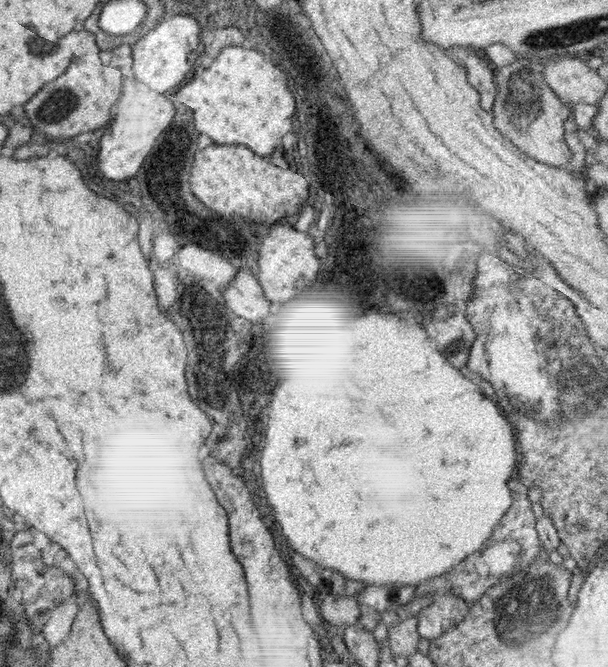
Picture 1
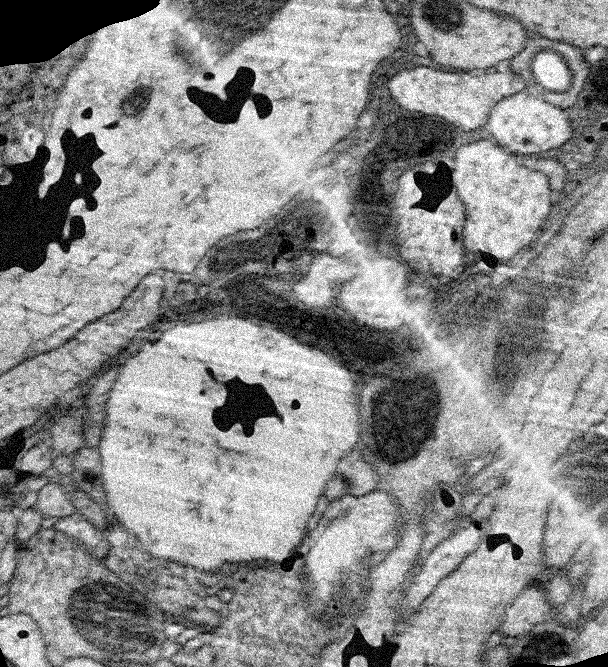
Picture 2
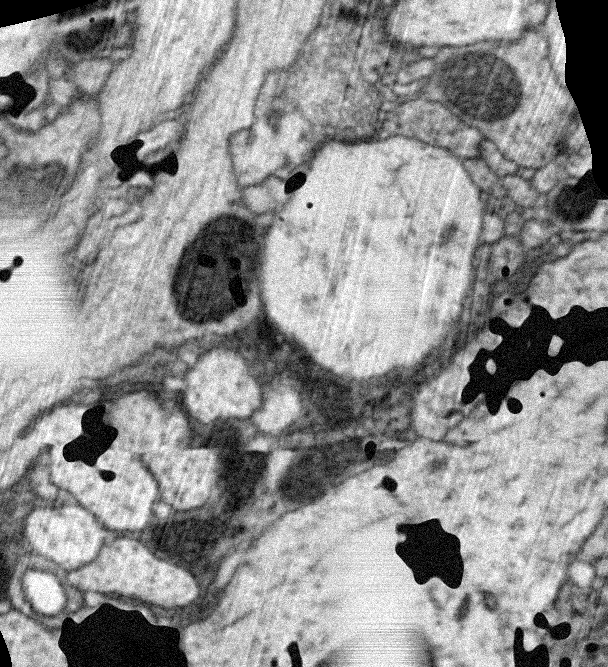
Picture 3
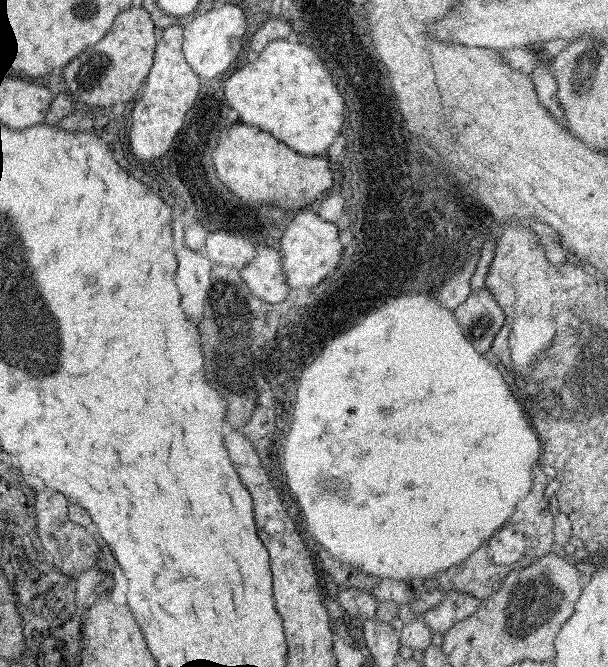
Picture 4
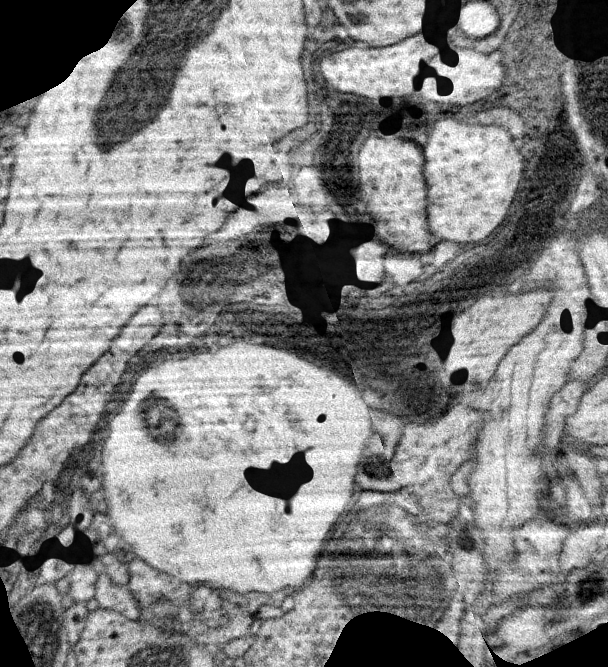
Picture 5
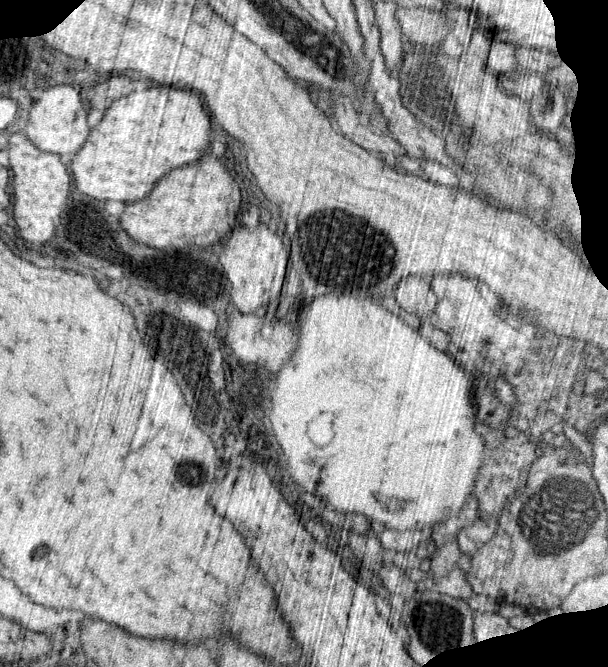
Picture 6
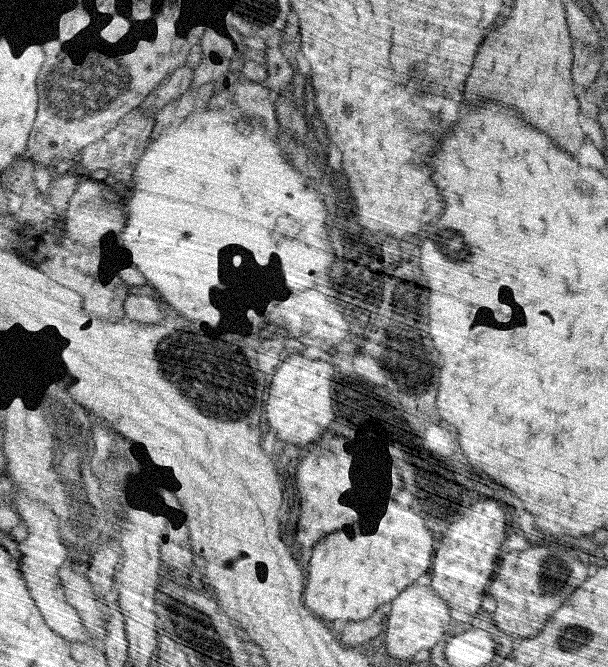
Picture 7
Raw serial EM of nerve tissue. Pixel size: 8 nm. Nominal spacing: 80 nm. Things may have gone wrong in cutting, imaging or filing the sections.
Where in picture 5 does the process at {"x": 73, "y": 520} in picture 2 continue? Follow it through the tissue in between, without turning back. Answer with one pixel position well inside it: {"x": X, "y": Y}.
{"x": 119, "y": 598}

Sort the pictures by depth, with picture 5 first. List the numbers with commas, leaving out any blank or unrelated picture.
5, 4, 1, 2, 3, 6, 7

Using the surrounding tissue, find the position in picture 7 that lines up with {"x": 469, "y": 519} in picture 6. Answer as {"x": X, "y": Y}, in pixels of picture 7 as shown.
{"x": 176, "y": 91}

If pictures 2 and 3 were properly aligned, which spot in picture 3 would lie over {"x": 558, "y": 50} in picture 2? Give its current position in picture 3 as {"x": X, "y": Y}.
{"x": 35, "y": 613}

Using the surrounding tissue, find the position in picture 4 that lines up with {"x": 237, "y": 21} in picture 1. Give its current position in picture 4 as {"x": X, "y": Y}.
{"x": 285, "y": 14}

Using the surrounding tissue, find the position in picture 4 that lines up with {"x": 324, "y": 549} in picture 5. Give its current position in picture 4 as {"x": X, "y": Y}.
{"x": 525, "y": 414}

